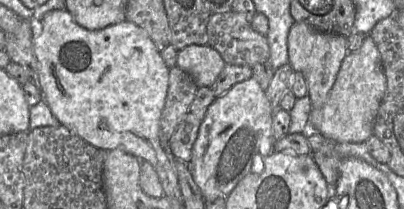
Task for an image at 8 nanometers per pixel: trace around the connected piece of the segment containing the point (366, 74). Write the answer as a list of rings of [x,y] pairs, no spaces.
[[[366,36],[361,48],[345,56],[335,83],[321,109],[312,109],[308,124],[336,143],[362,143],[373,135],[374,121],[386,92],[386,77],[378,48]]]

